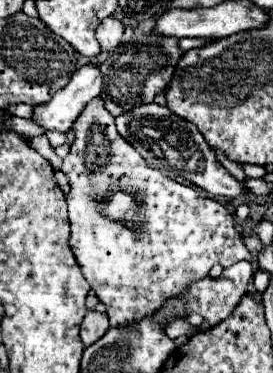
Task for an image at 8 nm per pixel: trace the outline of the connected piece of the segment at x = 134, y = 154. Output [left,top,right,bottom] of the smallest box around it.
[62,97,252,327]

